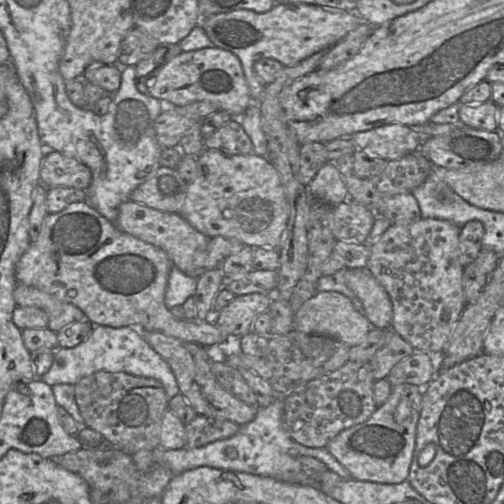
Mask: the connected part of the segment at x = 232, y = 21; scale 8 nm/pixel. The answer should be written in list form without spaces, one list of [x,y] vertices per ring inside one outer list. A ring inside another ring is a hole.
[[[276,3],[271,10],[263,13],[241,9],[214,14],[201,18],[198,26],[204,29],[214,47],[229,51],[239,58],[250,93],[259,105],[265,84],[254,72],[257,60],[269,58],[277,60],[284,67],[295,66],[307,57],[331,48],[364,22],[354,11],[304,3]]]

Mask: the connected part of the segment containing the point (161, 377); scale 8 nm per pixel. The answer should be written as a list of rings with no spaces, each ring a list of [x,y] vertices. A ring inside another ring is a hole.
[[[95,325],[90,335],[80,344],[72,348],[58,347],[54,351],[54,360],[41,378],[52,387],[55,401],[75,420],[79,430],[86,427],[75,401],[75,384],[82,378],[98,371],[126,372],[133,376],[158,380],[168,397],[180,394],[176,378],[168,363],[142,337],[138,329],[129,326],[114,328]]]

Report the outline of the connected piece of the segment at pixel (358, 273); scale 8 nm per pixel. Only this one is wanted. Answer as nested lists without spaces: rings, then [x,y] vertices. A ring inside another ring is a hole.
[[[366,268],[343,269],[344,283],[362,302],[365,316],[372,327],[390,329],[393,306],[389,294]]]

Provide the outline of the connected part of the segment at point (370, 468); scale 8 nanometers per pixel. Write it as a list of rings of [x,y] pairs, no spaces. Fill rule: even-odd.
[[[411,384],[393,386],[387,401],[371,417],[342,431],[327,445],[328,451],[348,470],[351,478],[385,484],[407,480],[416,445],[423,388]]]

